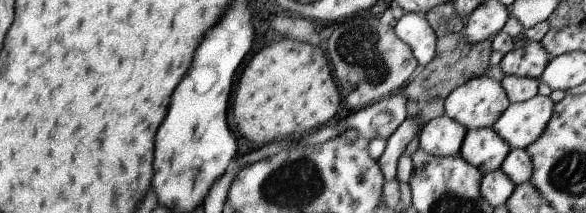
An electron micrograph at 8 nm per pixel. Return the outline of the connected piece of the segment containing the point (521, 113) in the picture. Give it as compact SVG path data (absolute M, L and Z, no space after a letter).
M535 95L525 102L510 103L492 128L512 149L526 149L547 128L555 103L549 96Z

